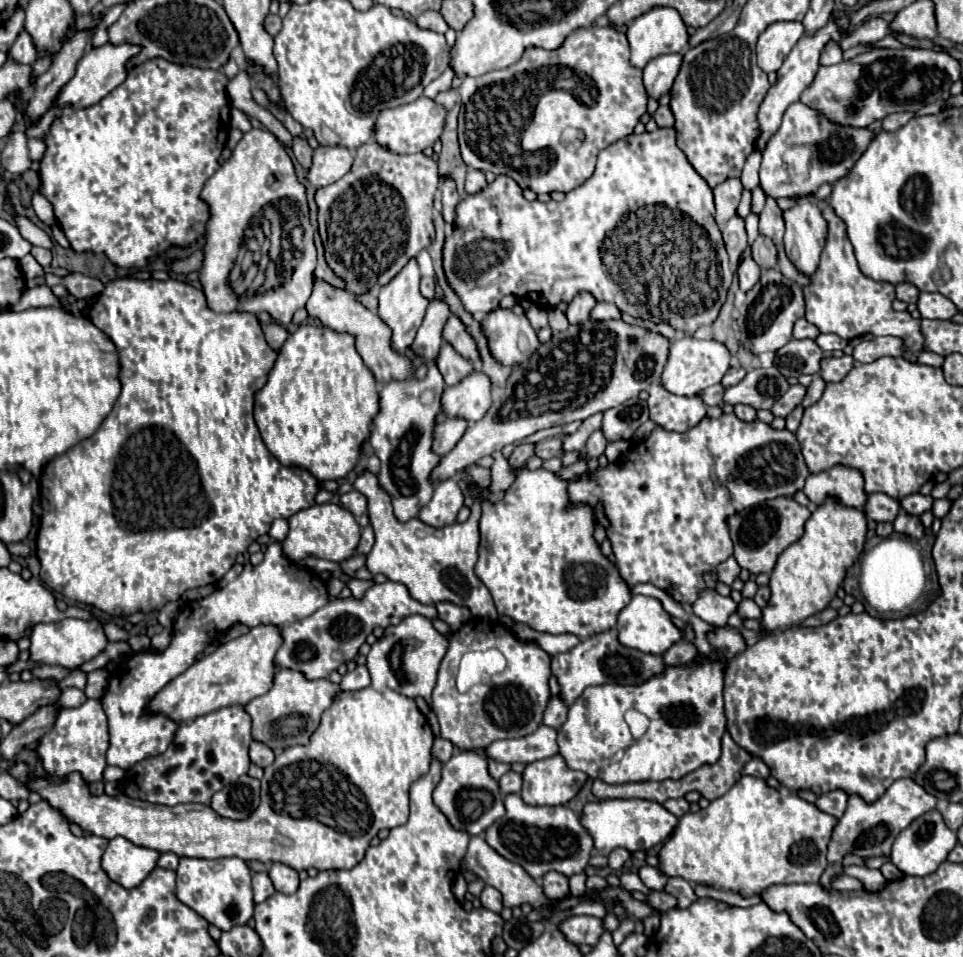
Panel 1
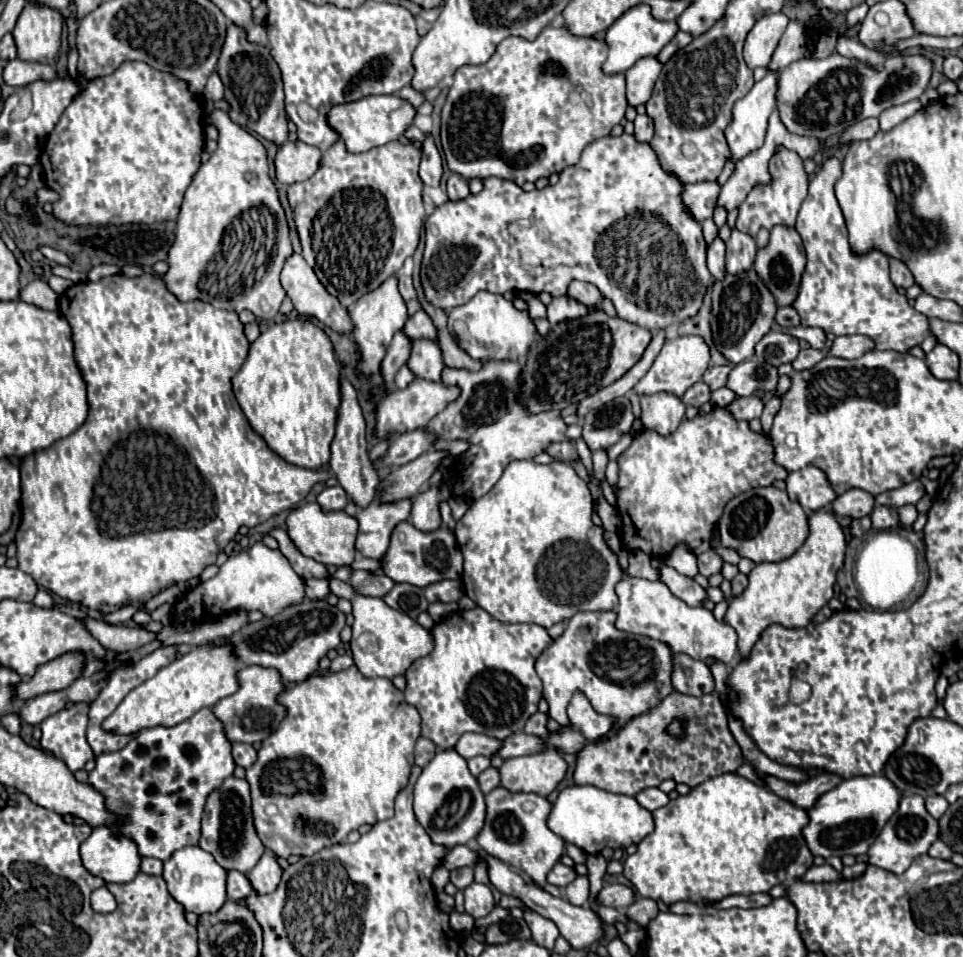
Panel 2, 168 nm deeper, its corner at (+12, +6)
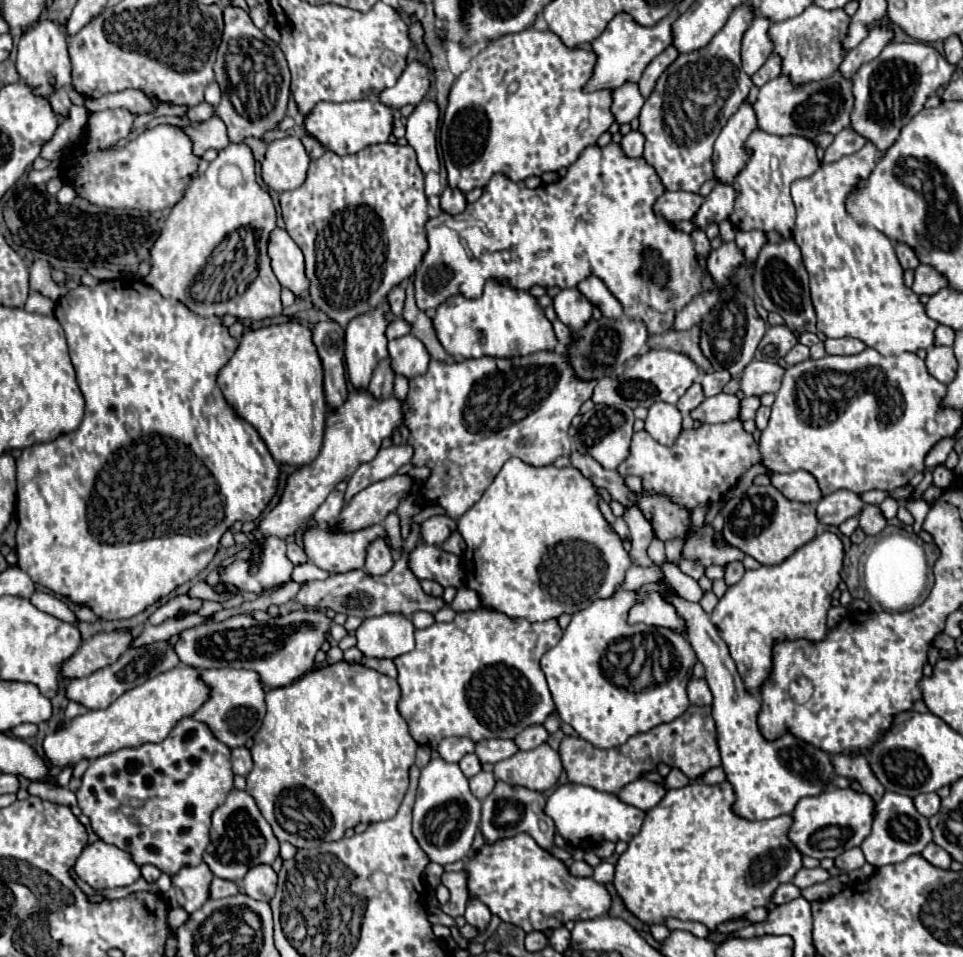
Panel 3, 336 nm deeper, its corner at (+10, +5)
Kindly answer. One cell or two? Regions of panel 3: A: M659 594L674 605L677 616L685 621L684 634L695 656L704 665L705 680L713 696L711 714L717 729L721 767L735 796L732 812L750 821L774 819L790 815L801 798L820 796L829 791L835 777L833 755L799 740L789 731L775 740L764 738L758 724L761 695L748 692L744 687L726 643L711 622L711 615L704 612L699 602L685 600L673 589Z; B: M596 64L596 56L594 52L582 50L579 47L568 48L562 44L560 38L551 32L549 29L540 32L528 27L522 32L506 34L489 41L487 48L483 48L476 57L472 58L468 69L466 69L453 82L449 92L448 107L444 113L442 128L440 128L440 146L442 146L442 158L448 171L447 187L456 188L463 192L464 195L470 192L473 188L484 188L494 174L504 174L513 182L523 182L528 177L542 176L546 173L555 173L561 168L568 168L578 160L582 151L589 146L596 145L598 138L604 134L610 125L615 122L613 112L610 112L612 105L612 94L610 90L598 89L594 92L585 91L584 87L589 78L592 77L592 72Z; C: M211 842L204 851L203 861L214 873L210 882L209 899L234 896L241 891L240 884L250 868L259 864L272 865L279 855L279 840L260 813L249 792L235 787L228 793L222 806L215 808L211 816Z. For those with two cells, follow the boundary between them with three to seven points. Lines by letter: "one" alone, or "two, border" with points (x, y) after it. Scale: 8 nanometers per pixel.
A: one
B: one
C: two, border (214, 876), (229, 879), (239, 886)

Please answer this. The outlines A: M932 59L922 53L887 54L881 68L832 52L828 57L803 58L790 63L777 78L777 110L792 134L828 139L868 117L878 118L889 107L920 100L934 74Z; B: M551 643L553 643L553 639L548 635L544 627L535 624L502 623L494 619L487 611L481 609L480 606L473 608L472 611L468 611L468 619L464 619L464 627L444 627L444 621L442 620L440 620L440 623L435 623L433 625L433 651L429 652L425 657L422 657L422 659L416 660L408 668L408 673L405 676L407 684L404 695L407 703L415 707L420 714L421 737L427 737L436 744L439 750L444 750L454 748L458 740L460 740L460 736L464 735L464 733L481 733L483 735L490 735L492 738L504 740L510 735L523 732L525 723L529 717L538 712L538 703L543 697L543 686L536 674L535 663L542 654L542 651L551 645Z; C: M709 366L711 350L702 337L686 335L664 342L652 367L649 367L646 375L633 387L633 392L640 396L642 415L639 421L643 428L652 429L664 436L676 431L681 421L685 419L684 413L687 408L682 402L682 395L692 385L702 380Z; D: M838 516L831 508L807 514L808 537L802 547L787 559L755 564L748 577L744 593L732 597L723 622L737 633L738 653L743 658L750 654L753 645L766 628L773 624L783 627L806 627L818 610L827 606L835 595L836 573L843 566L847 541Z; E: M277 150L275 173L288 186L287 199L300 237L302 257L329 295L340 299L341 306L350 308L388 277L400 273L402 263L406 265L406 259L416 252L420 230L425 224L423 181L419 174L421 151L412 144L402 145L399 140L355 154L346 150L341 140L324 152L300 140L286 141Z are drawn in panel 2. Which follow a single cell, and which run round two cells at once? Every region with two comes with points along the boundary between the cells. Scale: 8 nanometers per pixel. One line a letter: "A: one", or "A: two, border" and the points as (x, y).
A: one
B: one
C: two, border (639, 395), (664, 391), (676, 394), (681, 398)
D: one
E: two, border (323, 152), (319, 167), (310, 177), (292, 182), (288, 186)

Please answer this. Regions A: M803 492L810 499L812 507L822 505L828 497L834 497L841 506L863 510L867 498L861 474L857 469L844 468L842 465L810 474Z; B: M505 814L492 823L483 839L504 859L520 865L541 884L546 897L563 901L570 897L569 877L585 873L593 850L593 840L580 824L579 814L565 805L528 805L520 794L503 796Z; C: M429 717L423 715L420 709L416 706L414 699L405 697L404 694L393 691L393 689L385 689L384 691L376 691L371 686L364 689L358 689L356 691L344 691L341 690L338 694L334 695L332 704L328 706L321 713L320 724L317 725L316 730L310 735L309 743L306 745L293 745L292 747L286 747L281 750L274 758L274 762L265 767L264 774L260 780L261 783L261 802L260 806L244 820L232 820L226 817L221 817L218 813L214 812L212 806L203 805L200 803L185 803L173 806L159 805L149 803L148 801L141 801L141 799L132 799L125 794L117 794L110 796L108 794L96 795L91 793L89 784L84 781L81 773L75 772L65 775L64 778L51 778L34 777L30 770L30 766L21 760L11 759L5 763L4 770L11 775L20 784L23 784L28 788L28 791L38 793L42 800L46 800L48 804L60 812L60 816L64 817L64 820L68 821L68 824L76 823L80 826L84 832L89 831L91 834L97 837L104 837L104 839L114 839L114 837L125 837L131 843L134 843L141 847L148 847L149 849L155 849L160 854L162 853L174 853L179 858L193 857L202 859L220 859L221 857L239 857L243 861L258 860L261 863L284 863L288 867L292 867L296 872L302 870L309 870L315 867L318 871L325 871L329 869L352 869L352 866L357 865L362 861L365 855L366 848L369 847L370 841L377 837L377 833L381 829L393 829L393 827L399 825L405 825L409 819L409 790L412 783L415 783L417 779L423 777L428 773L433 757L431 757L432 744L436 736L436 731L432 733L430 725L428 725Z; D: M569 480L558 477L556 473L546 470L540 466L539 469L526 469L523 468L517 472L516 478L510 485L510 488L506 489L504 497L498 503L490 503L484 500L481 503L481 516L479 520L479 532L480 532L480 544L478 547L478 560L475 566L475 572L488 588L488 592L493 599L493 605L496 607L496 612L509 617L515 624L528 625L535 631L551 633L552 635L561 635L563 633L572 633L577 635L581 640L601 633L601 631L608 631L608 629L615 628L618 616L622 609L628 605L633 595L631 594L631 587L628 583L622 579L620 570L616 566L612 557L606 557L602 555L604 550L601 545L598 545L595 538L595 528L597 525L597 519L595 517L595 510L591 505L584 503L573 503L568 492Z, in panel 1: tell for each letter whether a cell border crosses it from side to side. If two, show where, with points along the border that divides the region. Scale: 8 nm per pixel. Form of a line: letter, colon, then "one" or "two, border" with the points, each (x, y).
A: one
B: two, border (567, 876), (552, 870), (540, 882)
C: one
D: one

